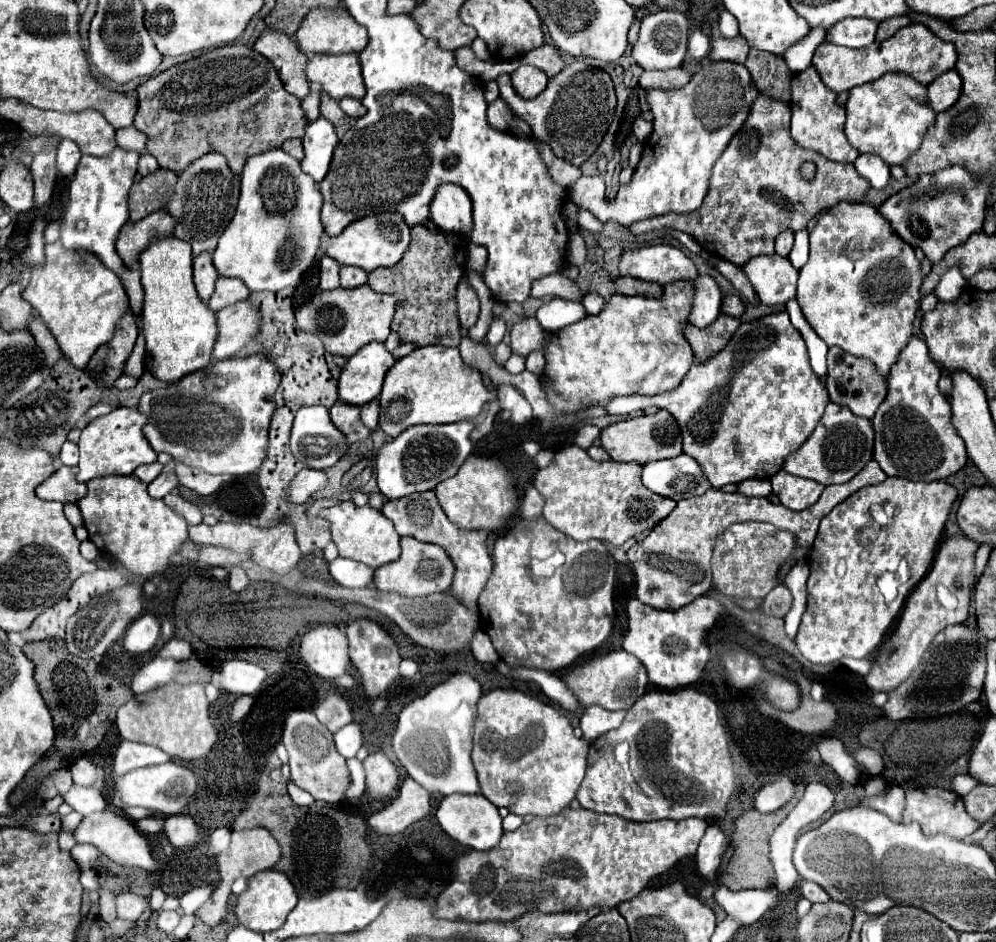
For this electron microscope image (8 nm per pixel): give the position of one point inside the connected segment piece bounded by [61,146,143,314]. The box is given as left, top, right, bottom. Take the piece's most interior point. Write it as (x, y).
(97, 209)

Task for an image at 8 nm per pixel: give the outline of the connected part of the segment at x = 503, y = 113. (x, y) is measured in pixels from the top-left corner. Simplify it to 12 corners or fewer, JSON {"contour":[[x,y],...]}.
{"contour":[[501,98],[489,104],[487,120],[507,130],[513,112]]}

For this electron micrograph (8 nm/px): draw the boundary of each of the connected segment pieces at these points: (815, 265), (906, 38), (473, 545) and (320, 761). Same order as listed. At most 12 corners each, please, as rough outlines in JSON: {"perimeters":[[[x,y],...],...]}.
{"perimeters":[[[873,204],[811,230],[797,300],[887,378],[913,336],[915,250]],[[913,22],[851,50],[823,42],[813,66],[833,92],[887,72],[927,86],[955,68],[955,44]],[[433,490],[387,500],[399,536],[443,546],[455,598],[477,606],[493,568],[487,530],[457,528]],[[293,710],[281,742],[291,780],[315,800],[341,802],[349,770],[333,734]]]}

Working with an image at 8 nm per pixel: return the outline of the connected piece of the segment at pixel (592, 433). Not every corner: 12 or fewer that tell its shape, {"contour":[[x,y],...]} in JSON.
{"contour":[[585,424],[575,434],[575,444],[581,448],[593,446],[601,430]]}

